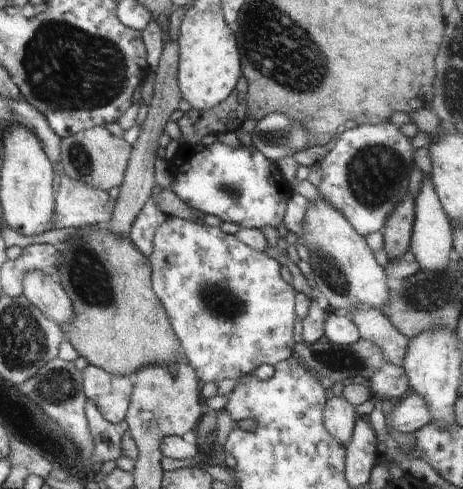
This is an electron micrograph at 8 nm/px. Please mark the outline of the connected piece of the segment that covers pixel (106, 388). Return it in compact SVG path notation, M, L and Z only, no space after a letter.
M89 364L84 368L83 388L87 400L94 402L102 418L117 425L126 418L134 379L131 376L112 375Z

